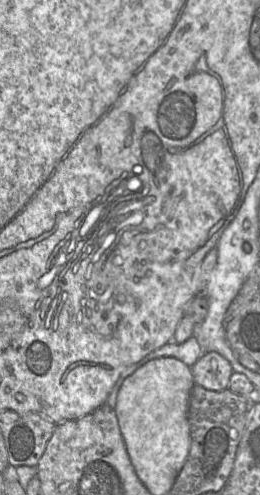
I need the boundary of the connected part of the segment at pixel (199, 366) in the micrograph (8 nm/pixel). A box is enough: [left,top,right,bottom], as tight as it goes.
[191,352,234,391]

